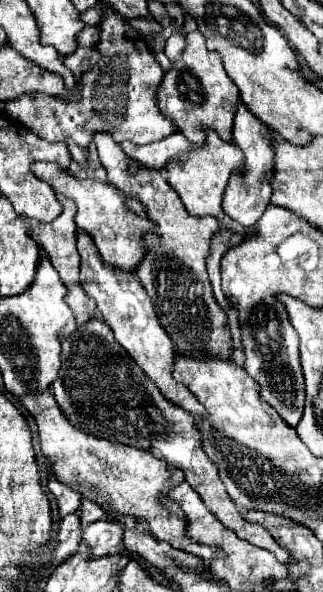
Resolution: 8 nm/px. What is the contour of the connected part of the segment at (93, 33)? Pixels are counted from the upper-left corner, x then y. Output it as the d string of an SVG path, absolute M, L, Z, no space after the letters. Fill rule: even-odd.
M85 26L79 34L77 34L77 46L85 48L85 46L93 46L95 40L99 36L99 28L97 26Z

